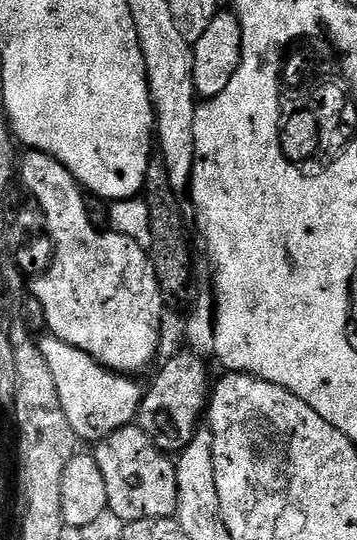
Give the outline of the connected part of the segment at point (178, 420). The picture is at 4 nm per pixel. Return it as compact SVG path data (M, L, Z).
M183 349L183 352L181 352L180 355L173 356L172 359L169 360L168 363L165 364L164 367L156 373L155 380L153 380L151 383L151 388L149 386L146 388L145 394L143 396L143 403L139 407L137 423L138 426L143 428L143 431L145 433L149 433L149 437L156 445L159 446L162 451L166 451L168 453L178 453L184 451L184 449L186 449L189 445L189 441L192 439L193 436L195 436L196 431L200 430L201 423L199 423L199 418L204 418L205 412L209 406L209 392L212 390L213 387L213 379L210 379L210 377L207 376L207 367L203 363L206 363L204 356L190 349Z

